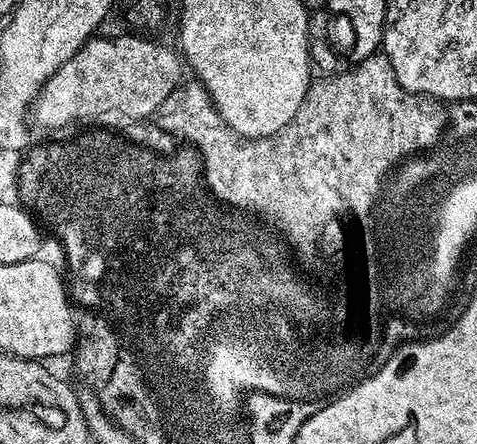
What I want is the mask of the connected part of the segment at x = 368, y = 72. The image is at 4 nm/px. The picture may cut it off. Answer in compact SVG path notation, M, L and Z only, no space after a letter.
M379 51L363 56L361 60L355 69L347 68L334 77L311 80L304 103L300 103L300 111L296 111L294 118L271 137L251 139L233 133L216 111L208 91L197 83L183 83L174 89L172 95L160 103L156 122L179 142L197 149L205 185L223 206L246 215L255 213L259 222L269 218L285 230L286 237L294 241L302 253L322 253L322 257L326 257L326 253L334 253L334 249L342 245L340 221L346 219L347 214L366 213L386 169L402 153L429 145L442 125L438 98L409 93L400 87L386 53Z

